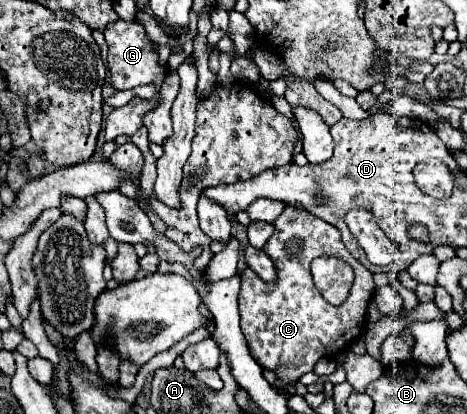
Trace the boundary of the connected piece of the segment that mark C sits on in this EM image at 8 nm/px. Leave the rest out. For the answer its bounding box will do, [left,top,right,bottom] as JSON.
[241,206,373,382]

